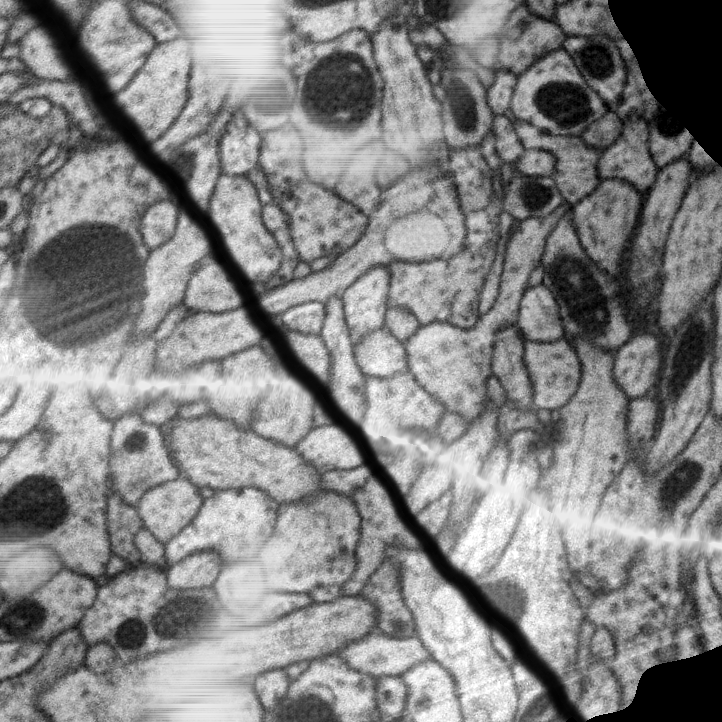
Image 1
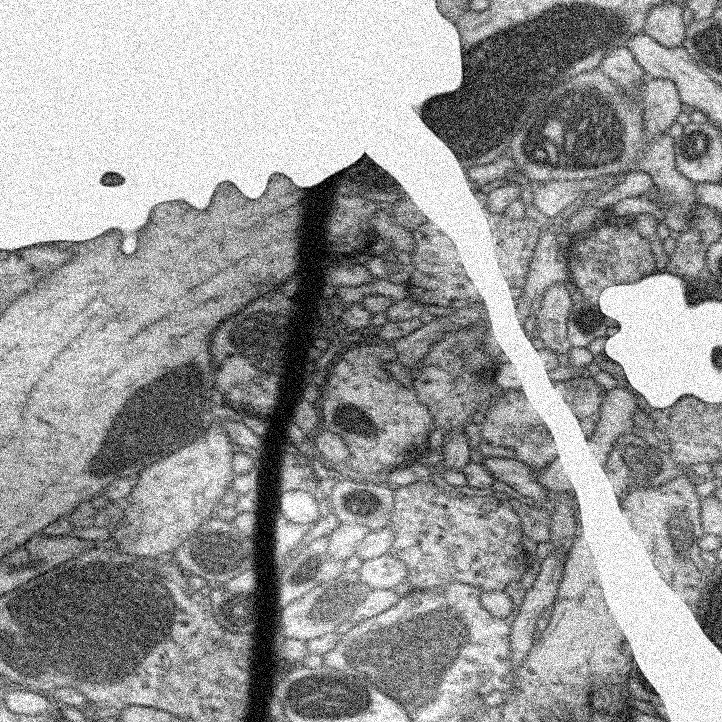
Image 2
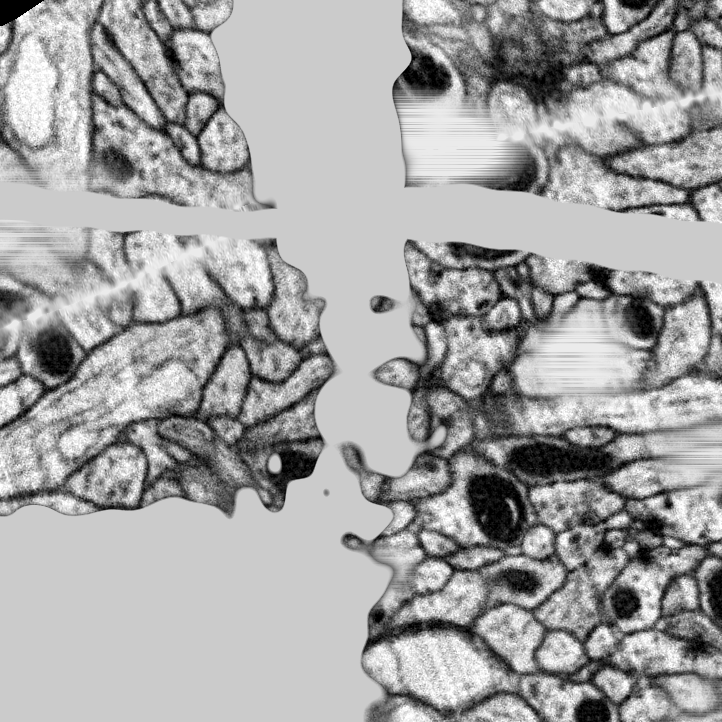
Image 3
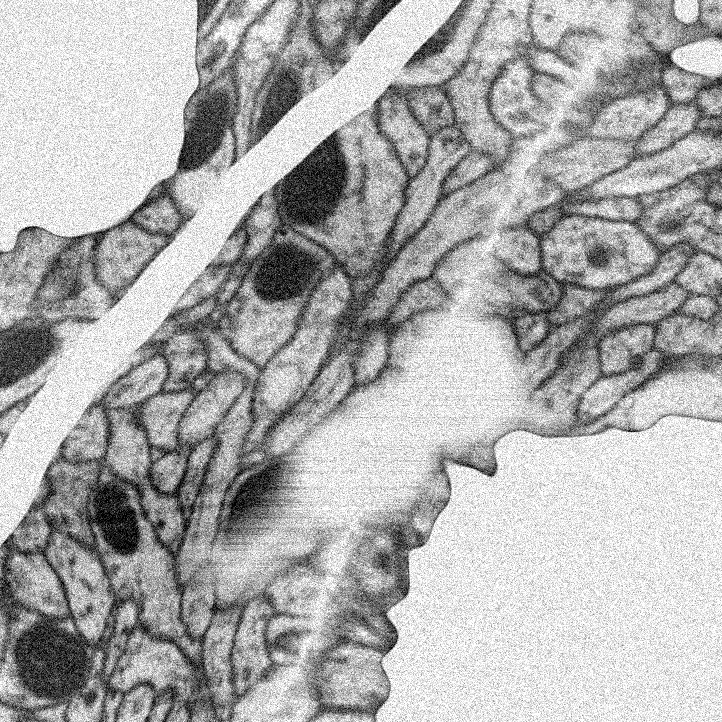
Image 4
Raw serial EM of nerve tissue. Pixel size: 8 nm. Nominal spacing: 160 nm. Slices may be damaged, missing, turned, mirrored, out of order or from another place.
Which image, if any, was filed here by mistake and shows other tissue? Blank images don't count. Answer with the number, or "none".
2

